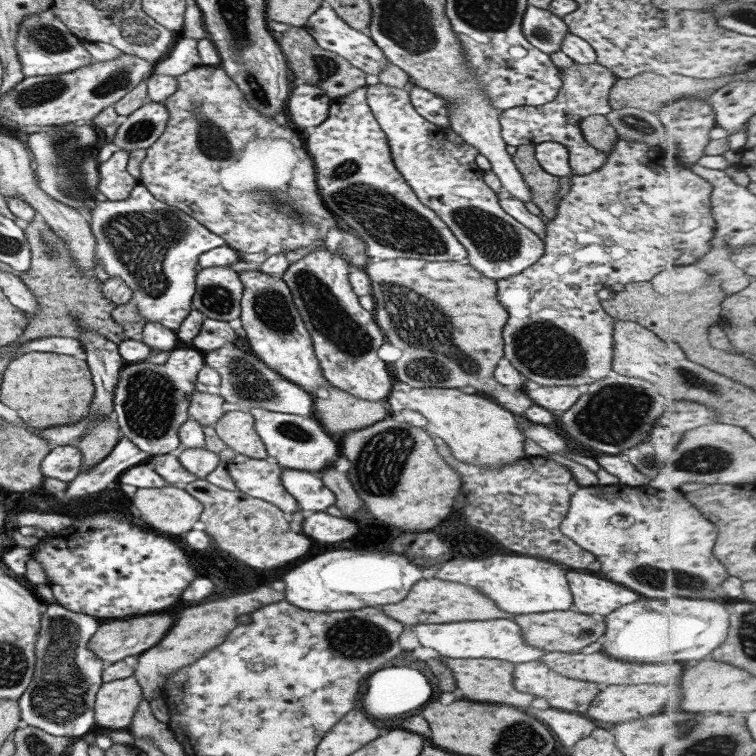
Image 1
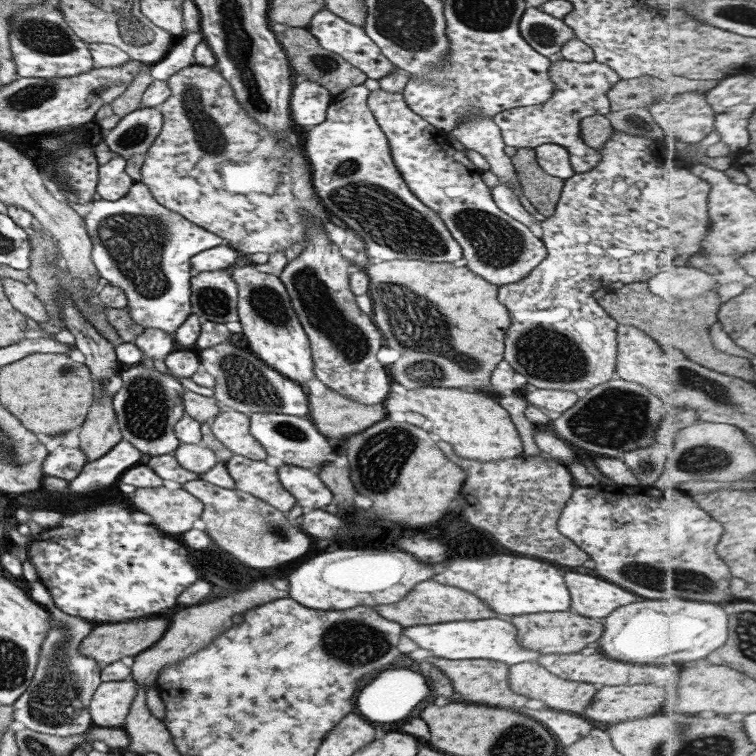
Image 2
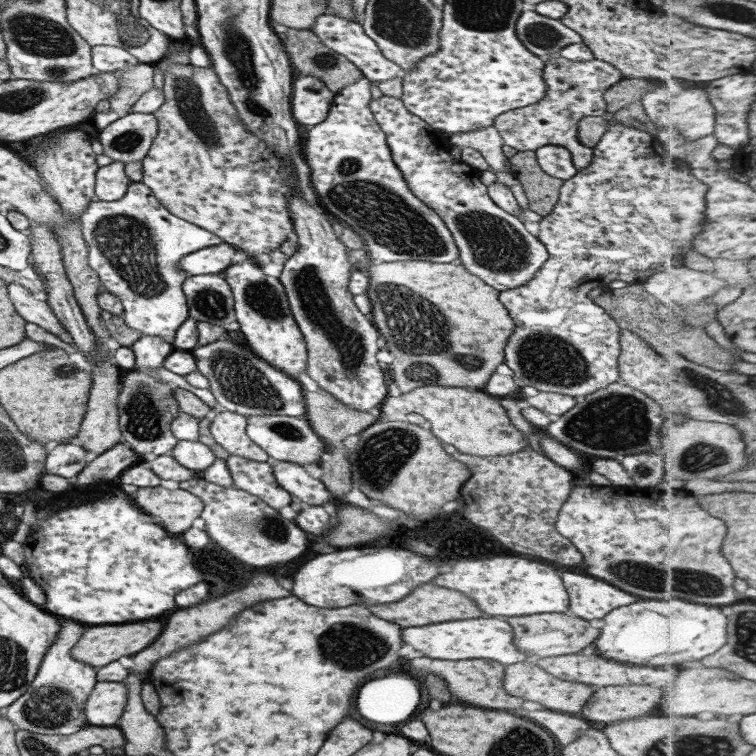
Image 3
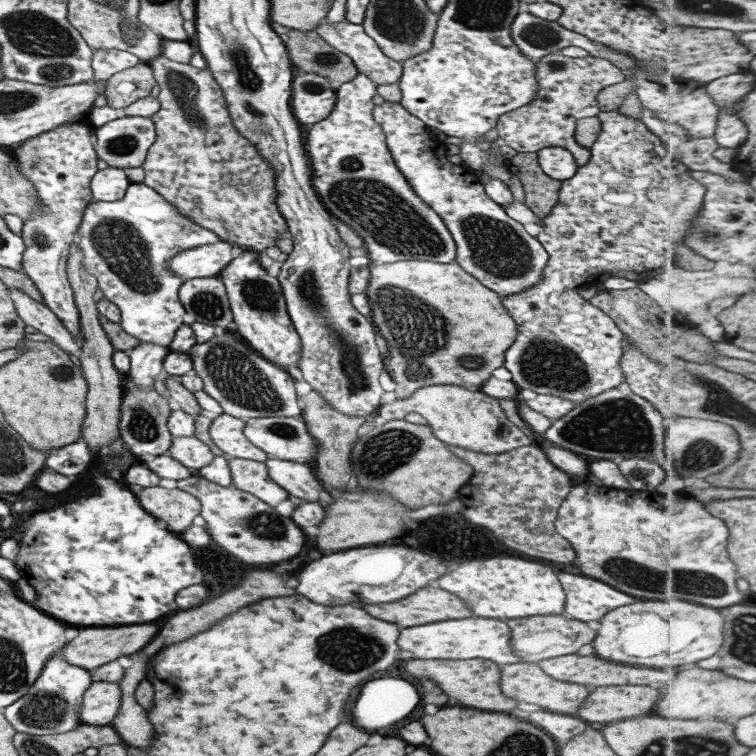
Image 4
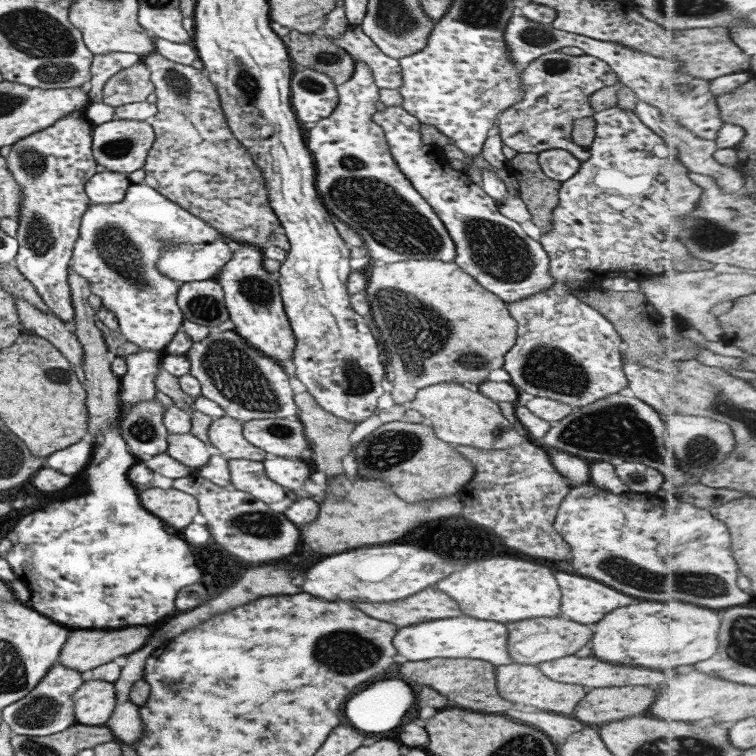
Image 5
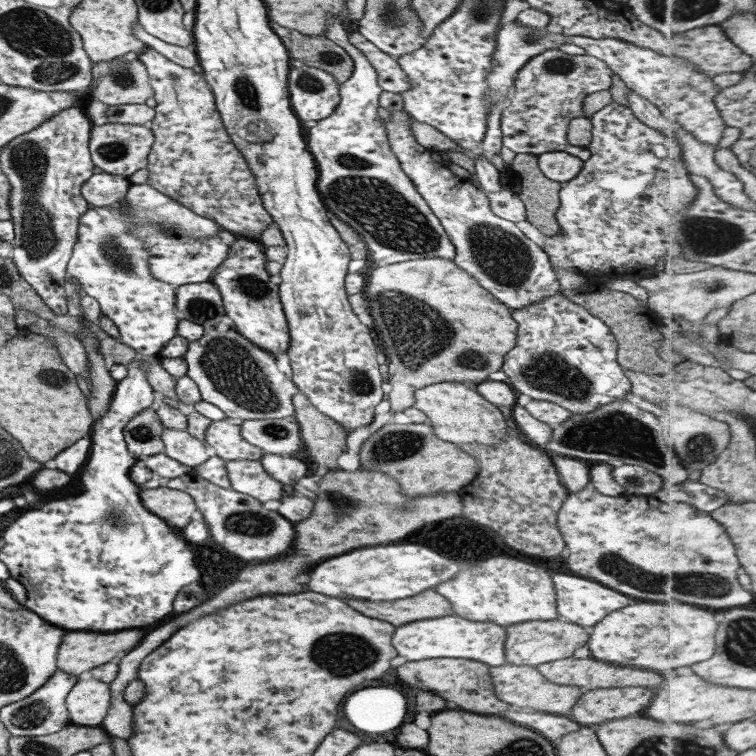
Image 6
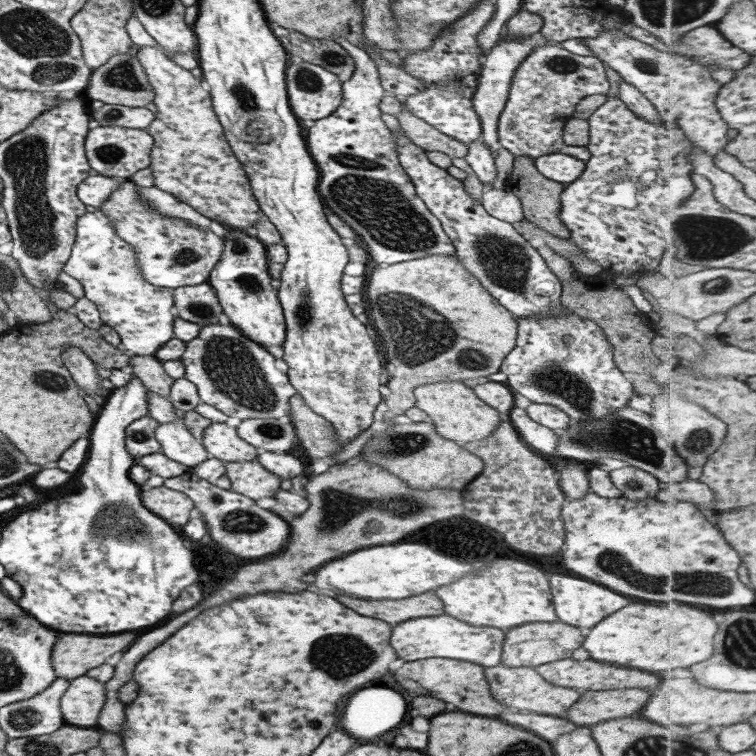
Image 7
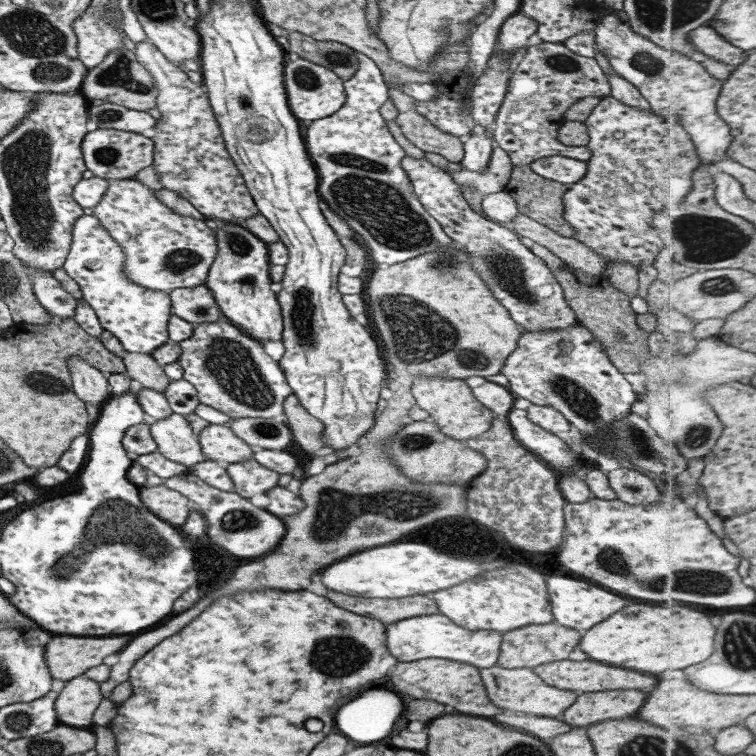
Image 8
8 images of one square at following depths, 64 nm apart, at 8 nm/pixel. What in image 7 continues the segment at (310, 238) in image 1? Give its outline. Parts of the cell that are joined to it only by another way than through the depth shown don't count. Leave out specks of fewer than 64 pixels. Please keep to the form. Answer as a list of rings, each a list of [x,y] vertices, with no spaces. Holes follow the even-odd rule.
[[[138,47],[135,58],[146,72],[154,92],[152,103],[156,112],[145,128],[152,136],[148,164],[152,186],[172,194],[195,212],[226,228],[251,232],[258,220],[267,218],[258,207],[241,163],[225,141],[202,80],[175,64],[157,47]]]

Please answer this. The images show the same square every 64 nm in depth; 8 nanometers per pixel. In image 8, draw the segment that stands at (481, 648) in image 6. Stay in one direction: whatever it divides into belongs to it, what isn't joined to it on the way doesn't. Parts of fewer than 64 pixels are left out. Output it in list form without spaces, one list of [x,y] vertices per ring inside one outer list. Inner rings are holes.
[[[441,613],[429,614],[425,616],[413,616],[405,620],[398,620],[393,624],[386,625],[385,644],[389,649],[389,654],[394,656],[397,662],[413,662],[421,659],[445,659],[458,662],[466,662],[467,664],[476,666],[478,669],[489,668],[496,664],[499,654],[502,633],[490,630],[469,630],[461,625],[455,624],[450,618]]]

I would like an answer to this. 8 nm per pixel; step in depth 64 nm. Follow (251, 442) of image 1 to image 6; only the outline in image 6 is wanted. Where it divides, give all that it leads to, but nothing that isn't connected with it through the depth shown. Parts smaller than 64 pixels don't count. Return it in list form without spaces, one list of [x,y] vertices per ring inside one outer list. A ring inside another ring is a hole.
[[[227,417],[210,421],[205,429],[204,441],[215,449],[215,454],[224,461],[257,460],[263,455],[260,448],[249,444],[240,435],[240,426],[229,424]]]

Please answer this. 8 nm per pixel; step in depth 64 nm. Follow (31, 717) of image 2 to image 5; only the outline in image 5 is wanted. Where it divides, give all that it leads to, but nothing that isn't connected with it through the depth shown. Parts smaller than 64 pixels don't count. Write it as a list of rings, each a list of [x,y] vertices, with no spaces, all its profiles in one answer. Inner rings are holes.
[[[55,662],[27,695],[1,709],[2,719],[15,735],[48,736],[61,732],[76,723],[72,696],[83,683],[80,672]]]

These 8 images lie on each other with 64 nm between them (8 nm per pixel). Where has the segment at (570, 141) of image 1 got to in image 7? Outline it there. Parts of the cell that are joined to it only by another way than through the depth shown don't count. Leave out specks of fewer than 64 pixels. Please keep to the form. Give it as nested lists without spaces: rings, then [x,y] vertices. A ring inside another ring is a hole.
[[[557,44],[535,47],[513,73],[504,108],[498,116],[497,136],[500,146],[511,152],[514,158],[529,157],[533,160],[541,155],[561,153],[585,162],[589,158],[589,151],[585,147],[566,145],[562,139],[562,128],[565,121],[571,118],[579,100],[592,94],[605,95],[608,90],[603,63],[594,56],[573,55]]]

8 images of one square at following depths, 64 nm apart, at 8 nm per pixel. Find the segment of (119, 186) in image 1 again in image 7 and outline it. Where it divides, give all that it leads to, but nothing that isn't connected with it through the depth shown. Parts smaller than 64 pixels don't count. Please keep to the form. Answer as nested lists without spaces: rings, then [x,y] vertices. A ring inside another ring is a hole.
[[[103,175],[88,176],[82,180],[76,188],[76,195],[84,206],[93,206],[96,209],[111,196],[123,180],[117,177],[106,177]]]

